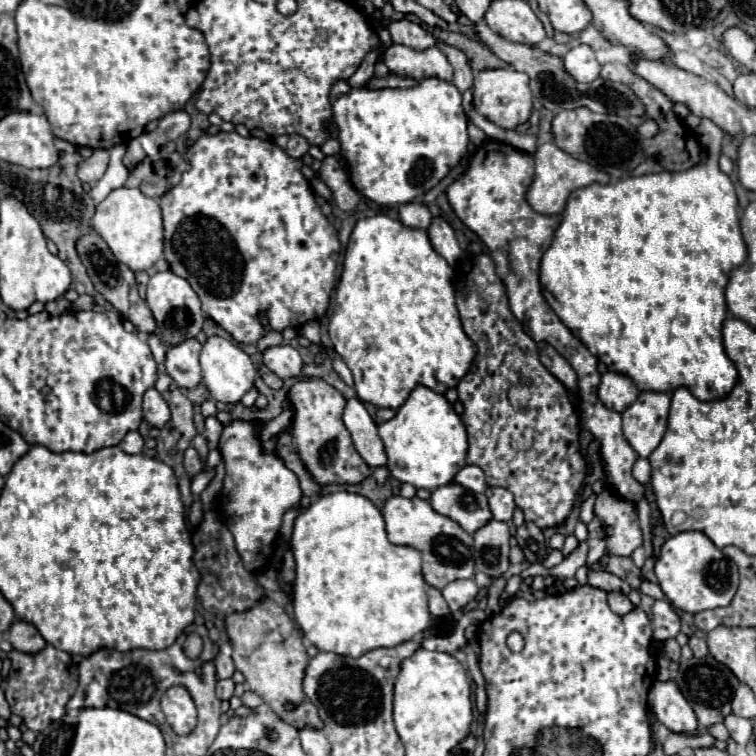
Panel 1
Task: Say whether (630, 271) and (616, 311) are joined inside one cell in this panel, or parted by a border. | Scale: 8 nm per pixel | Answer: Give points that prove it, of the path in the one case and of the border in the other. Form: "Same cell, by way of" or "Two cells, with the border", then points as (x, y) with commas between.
Same cell, by way of (624, 279)

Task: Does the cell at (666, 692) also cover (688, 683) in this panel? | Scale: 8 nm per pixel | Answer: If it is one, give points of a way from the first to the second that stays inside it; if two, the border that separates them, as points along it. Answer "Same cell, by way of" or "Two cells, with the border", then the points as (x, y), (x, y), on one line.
Two cells, with the border (673, 679), (679, 686), (681, 693), (685, 696), (685, 699), (695, 710), (700, 728), (703, 729)

